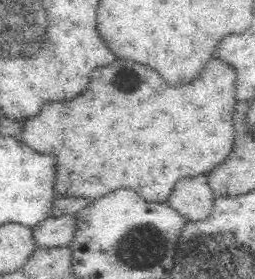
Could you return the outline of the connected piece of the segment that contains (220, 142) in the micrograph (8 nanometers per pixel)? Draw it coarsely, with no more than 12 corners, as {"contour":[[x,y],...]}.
{"contour":[[141,62],[22,122],[58,195],[165,203],[235,144],[237,69]]}

